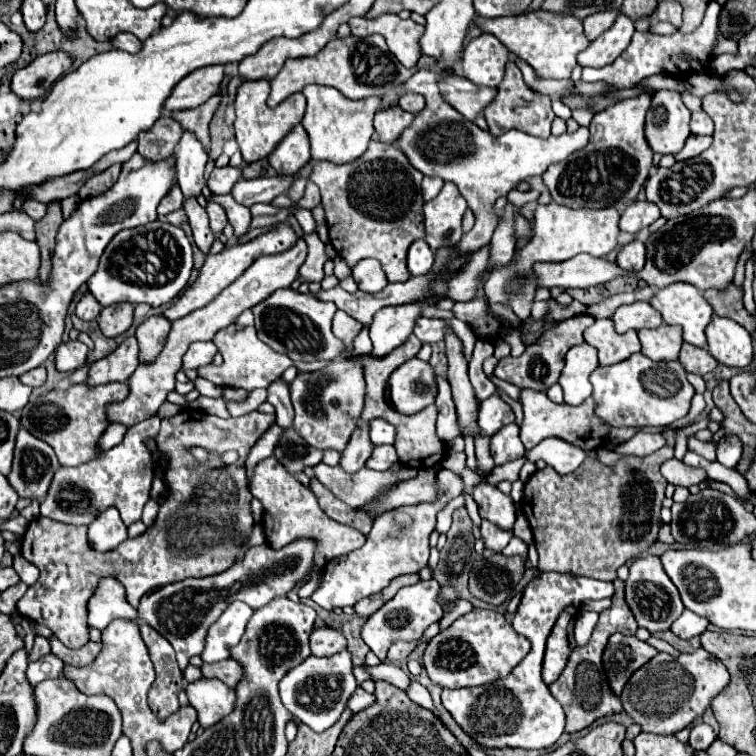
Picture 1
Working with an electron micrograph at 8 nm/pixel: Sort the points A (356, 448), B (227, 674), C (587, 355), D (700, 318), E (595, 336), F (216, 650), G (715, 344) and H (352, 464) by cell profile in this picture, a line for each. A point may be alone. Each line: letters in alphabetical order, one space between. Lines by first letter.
A H
B
C
D
E
F
G

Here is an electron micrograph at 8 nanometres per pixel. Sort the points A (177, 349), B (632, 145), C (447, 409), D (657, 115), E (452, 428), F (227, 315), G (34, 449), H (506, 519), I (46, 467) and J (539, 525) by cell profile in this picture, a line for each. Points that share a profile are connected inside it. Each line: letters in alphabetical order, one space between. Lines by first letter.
A F
B
C E
D
G I
H
J

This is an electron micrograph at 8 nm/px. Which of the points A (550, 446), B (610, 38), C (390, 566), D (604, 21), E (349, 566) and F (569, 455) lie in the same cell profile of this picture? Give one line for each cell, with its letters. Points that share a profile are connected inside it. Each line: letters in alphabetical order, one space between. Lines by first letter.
A F
B
C E
D

